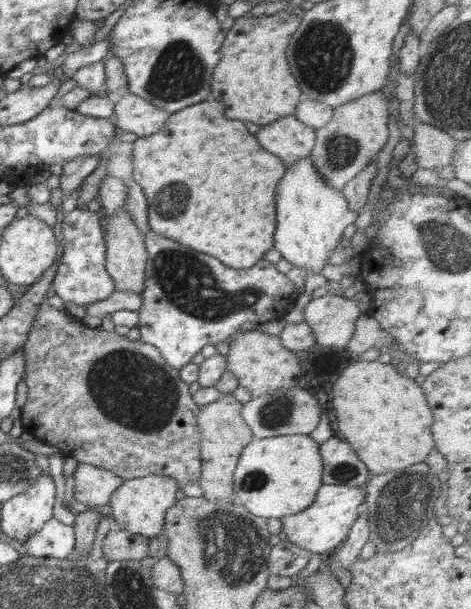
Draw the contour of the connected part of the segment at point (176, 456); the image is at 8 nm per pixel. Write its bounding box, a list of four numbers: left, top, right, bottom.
[16,300,202,484]

